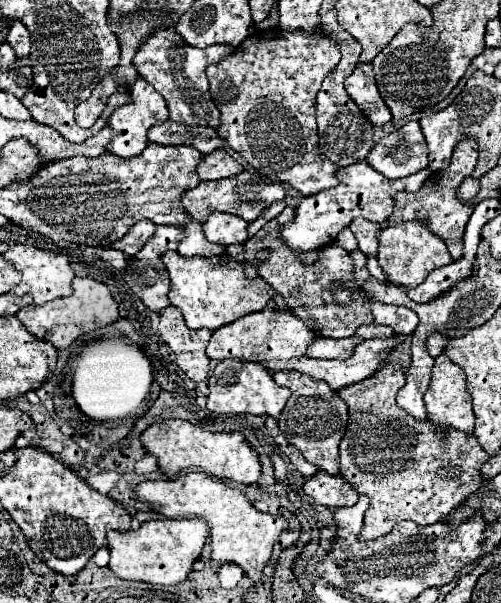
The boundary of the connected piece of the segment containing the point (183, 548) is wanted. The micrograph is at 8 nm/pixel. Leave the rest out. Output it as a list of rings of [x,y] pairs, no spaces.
[[[152,519],[140,525],[138,531],[114,531],[106,535],[110,549],[110,563],[114,575],[130,581],[146,581],[158,585],[176,585],[188,577],[192,563],[200,557],[208,525],[198,519]]]

